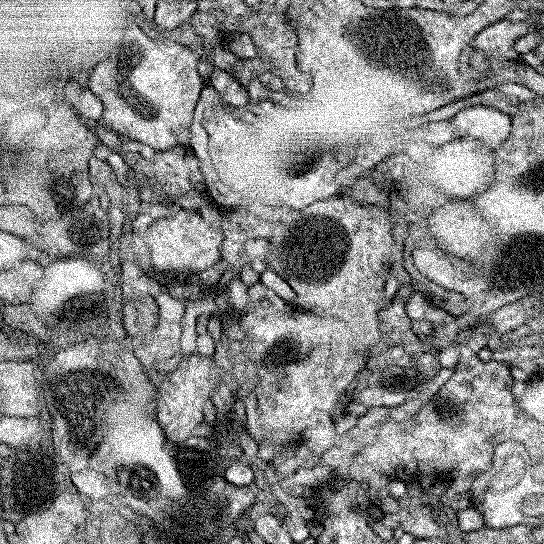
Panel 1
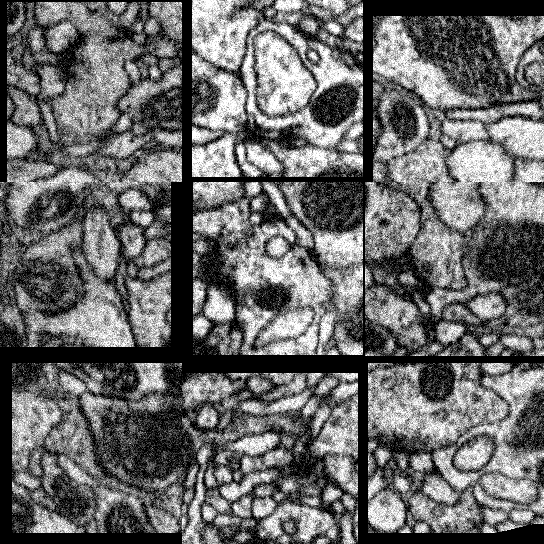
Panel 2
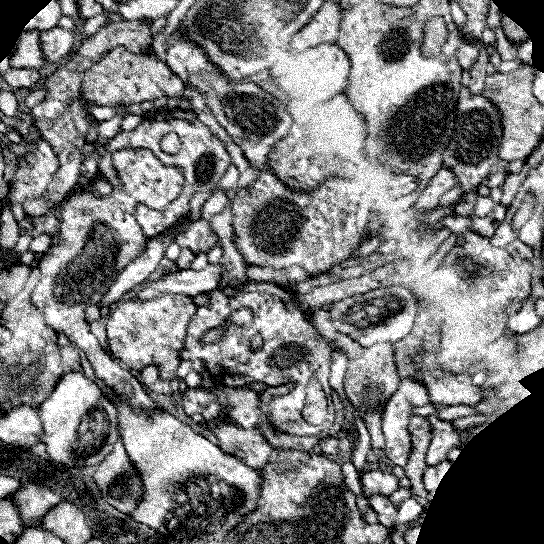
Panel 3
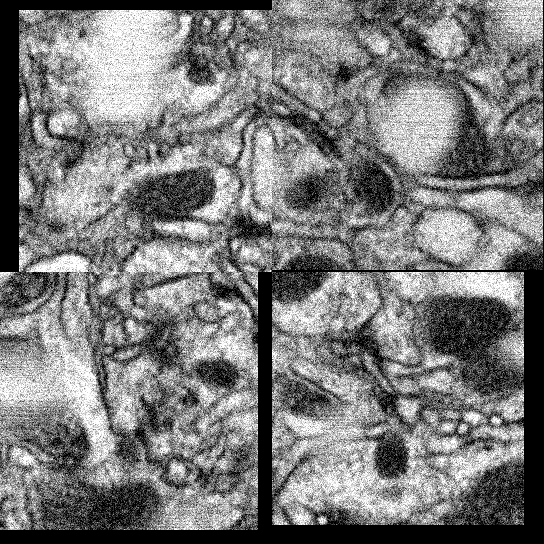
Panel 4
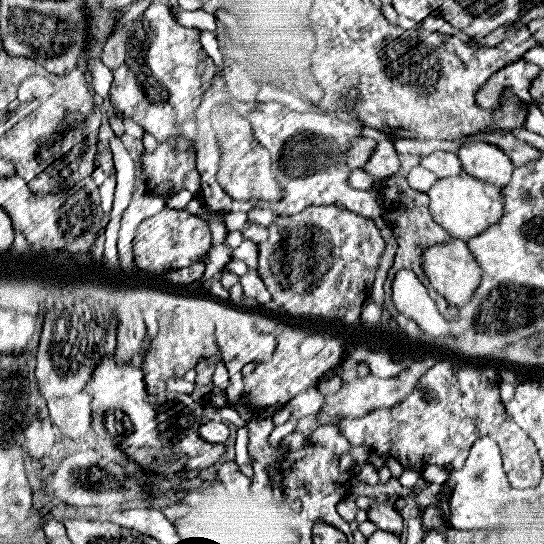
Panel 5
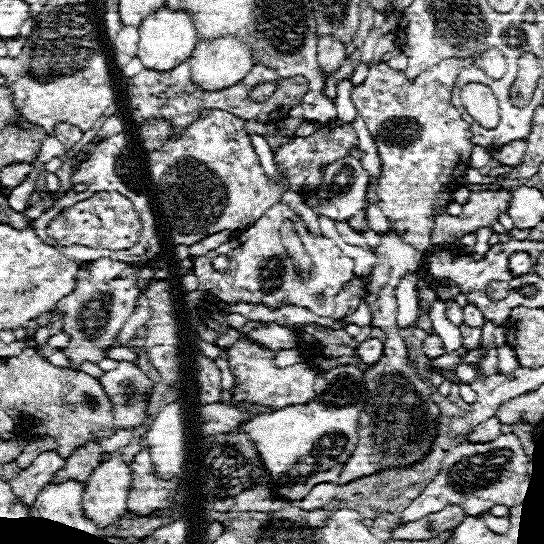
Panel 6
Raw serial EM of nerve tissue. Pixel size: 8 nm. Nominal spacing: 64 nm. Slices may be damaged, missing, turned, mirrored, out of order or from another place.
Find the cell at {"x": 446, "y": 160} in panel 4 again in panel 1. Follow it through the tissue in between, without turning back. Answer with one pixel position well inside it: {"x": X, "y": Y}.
{"x": 395, "y": 65}

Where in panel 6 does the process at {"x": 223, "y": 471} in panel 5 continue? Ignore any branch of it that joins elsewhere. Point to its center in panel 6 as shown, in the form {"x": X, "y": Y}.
{"x": 433, "y": 346}

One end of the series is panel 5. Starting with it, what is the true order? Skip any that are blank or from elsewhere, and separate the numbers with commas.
5, 1, 6, 2, 4, 3

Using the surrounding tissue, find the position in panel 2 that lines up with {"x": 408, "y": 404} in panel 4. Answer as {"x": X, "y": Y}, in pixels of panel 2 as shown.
{"x": 450, "y": 330}

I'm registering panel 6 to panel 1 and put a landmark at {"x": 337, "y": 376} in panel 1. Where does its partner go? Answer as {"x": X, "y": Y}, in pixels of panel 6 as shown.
{"x": 318, "y": 223}

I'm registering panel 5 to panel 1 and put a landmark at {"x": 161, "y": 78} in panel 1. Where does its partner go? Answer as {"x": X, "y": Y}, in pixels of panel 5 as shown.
{"x": 176, "y": 59}

